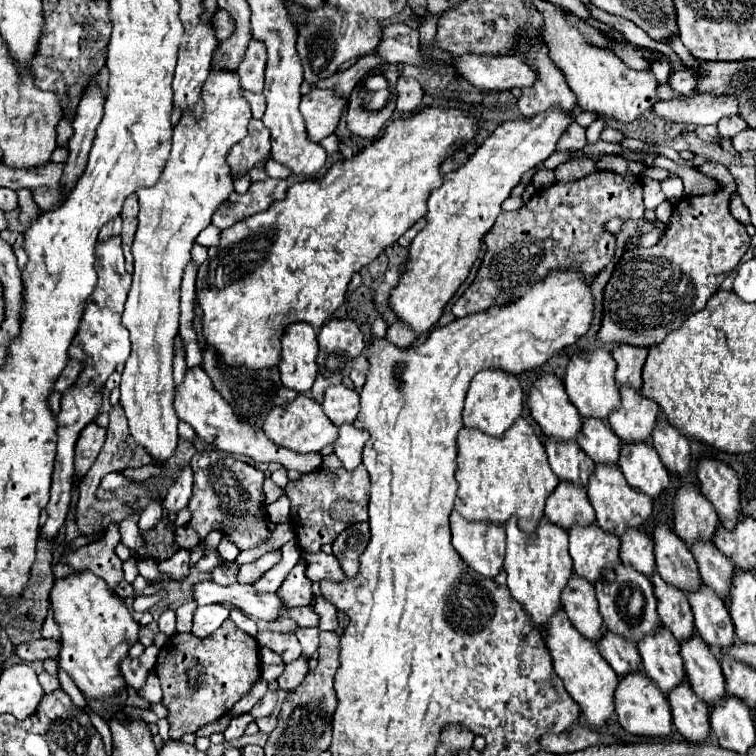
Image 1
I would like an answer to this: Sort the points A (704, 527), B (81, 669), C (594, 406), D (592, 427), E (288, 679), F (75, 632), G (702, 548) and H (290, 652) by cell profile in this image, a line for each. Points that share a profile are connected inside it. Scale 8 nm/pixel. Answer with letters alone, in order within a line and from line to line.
A
B F
C
D
E
G
H

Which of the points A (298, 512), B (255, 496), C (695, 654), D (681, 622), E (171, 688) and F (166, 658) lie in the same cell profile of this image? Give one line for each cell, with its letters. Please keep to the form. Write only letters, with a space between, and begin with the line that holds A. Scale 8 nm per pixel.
A
B
C
D
E F

